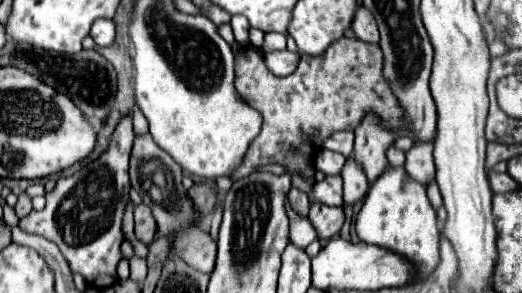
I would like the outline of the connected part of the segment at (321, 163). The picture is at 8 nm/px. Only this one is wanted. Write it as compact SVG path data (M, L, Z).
M322 150L316 156L316 168L320 168L324 174L340 174L342 166L344 166L346 158L340 152L332 152L332 150Z

